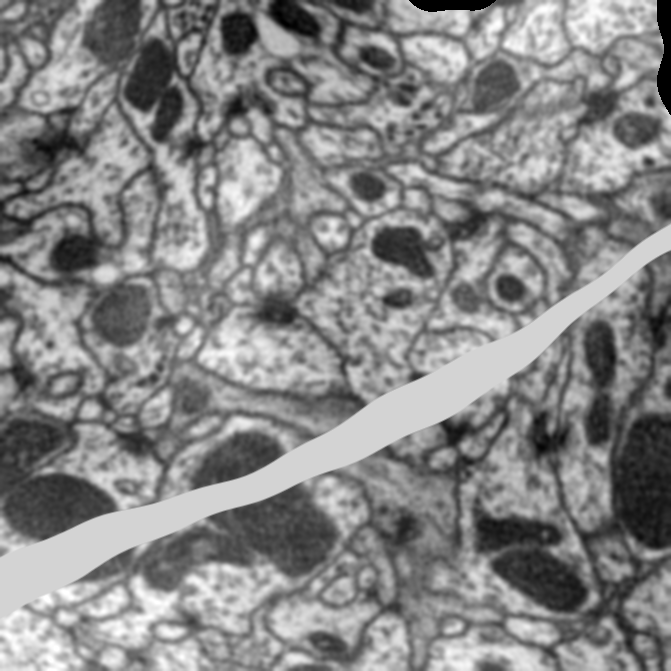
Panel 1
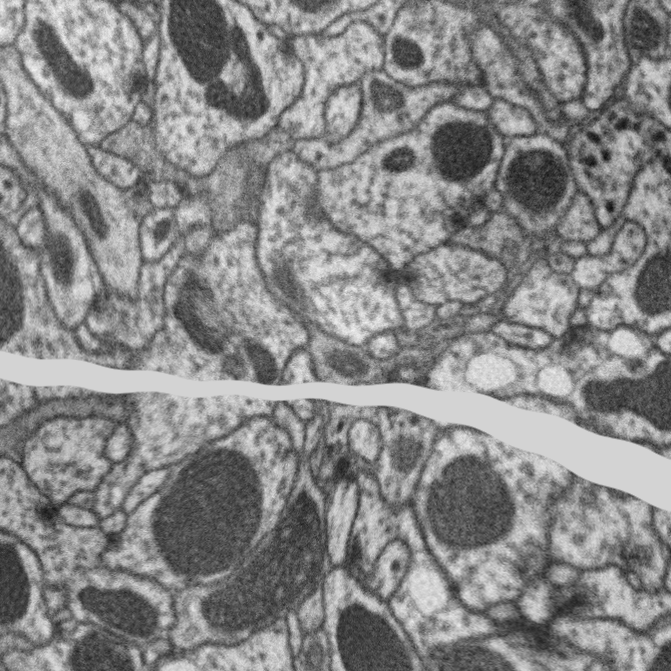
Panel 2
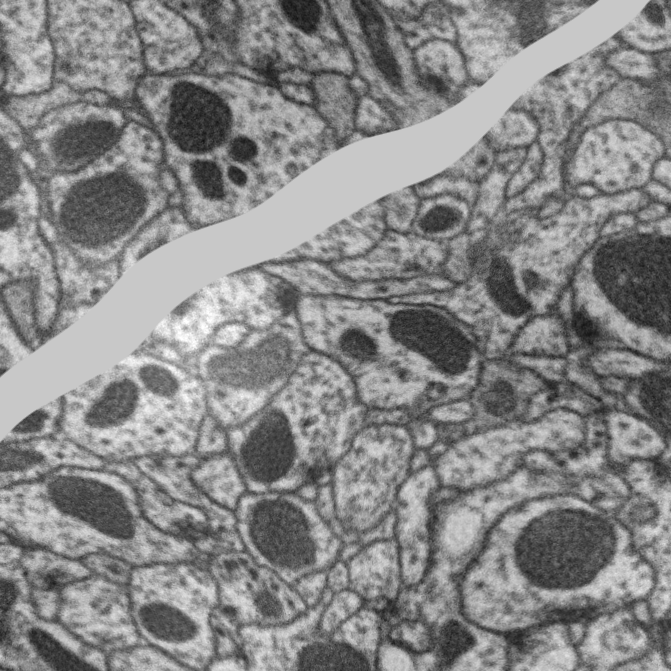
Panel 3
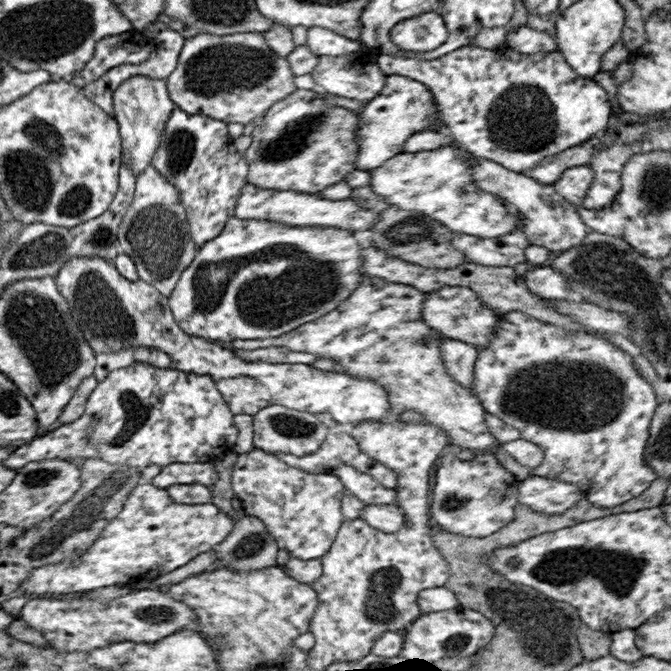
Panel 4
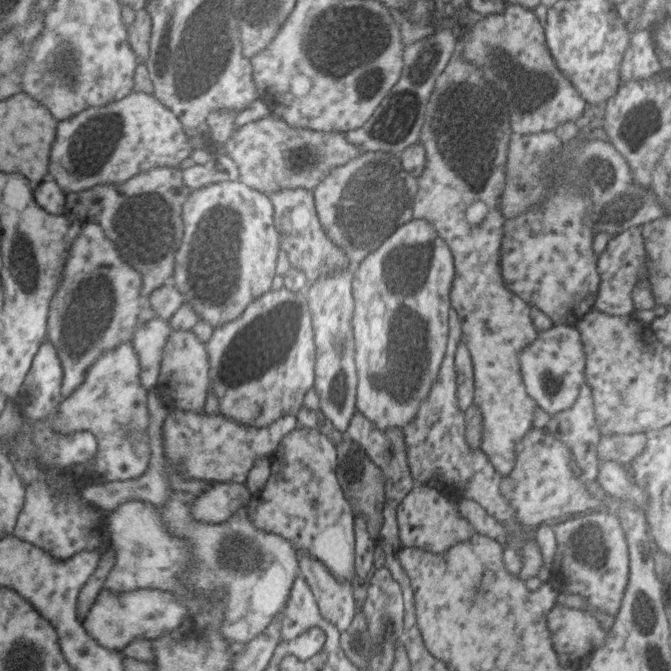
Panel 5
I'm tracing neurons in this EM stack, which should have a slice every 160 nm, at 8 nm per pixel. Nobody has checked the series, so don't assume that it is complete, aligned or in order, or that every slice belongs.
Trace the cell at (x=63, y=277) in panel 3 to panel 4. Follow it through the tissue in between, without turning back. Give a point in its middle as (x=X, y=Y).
(x=39, y=251)

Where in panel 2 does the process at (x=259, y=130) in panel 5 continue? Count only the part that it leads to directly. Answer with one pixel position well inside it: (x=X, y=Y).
(x=513, y=122)

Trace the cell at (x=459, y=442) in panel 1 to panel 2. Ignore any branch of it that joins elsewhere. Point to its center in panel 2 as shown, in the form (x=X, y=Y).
(x=326, y=61)

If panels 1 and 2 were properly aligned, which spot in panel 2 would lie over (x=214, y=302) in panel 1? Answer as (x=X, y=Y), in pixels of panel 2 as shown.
(x=411, y=331)

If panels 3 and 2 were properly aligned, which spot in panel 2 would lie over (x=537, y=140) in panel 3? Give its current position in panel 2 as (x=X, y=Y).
(x=76, y=342)

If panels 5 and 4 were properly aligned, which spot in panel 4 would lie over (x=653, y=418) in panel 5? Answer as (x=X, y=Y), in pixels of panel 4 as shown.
(x=334, y=529)

